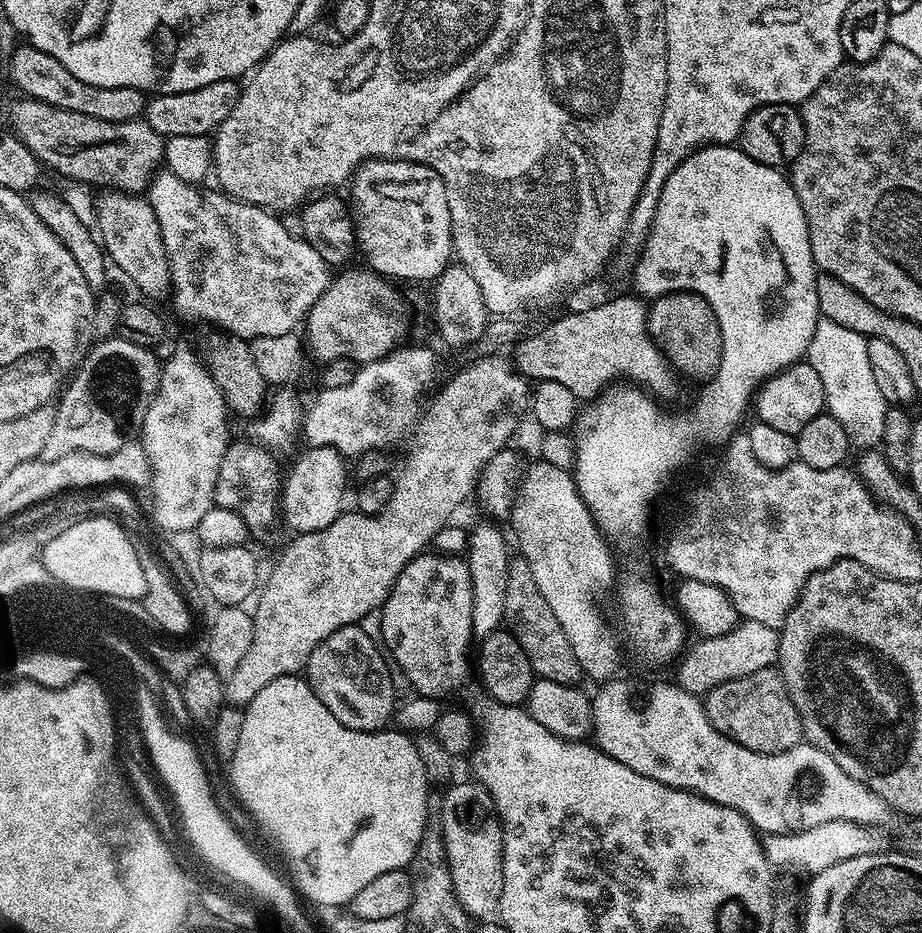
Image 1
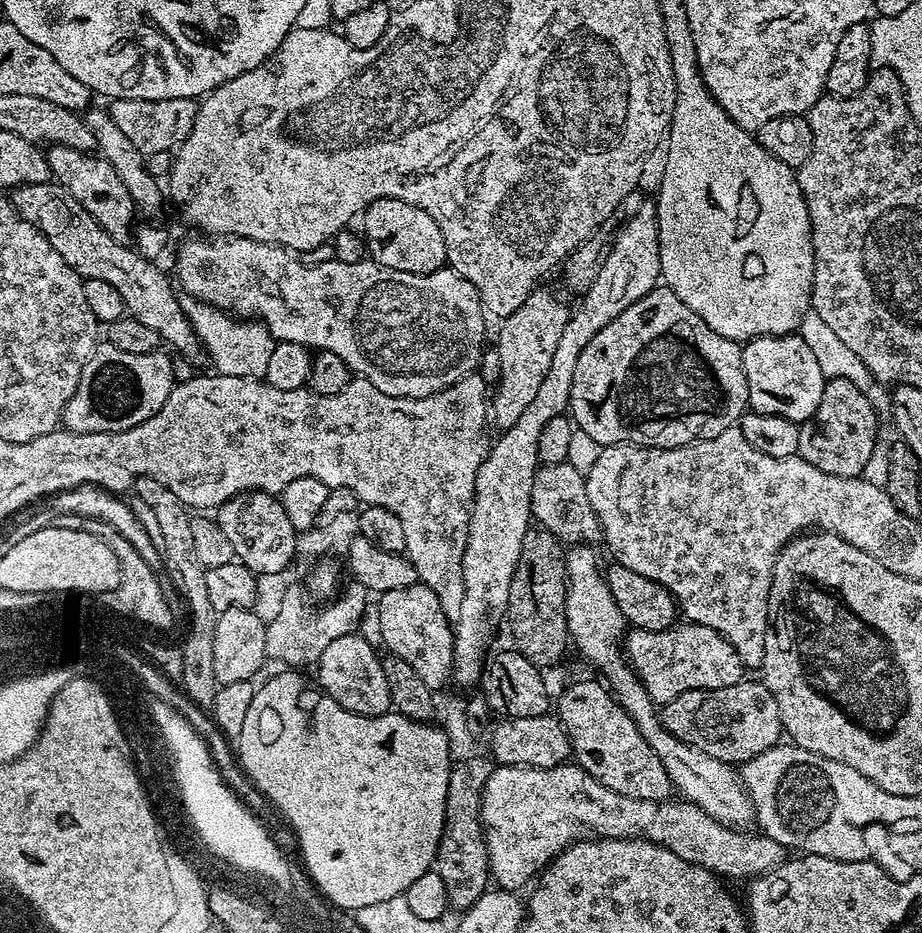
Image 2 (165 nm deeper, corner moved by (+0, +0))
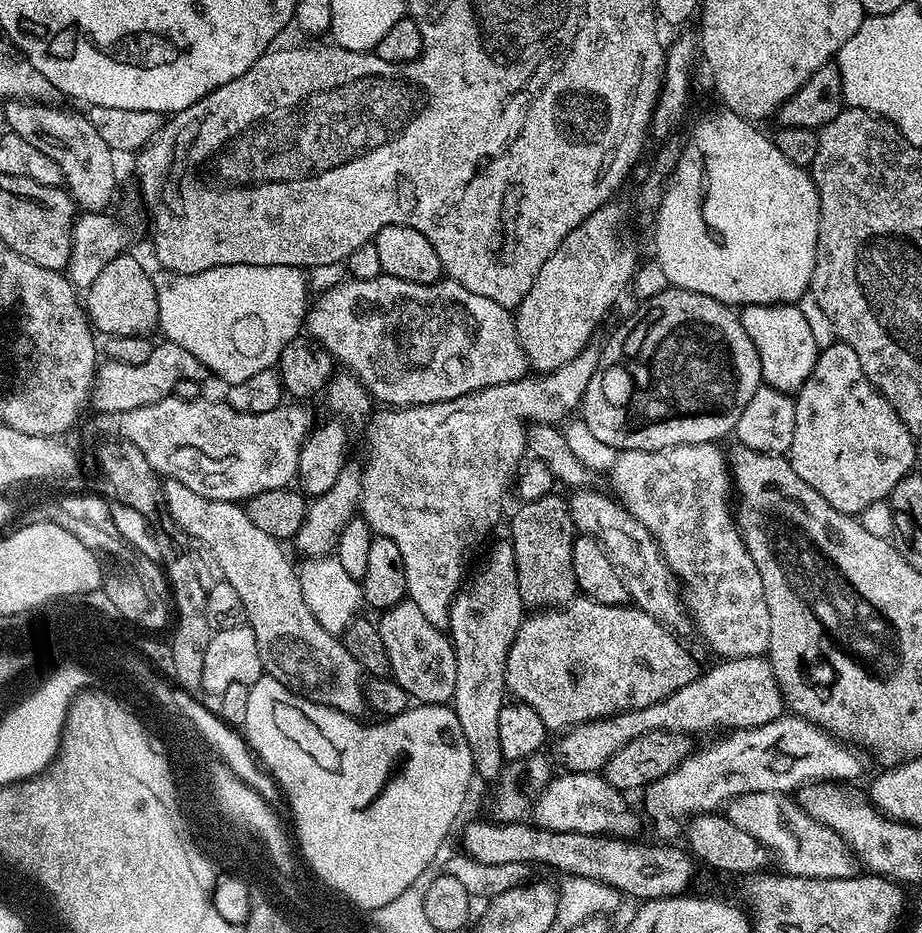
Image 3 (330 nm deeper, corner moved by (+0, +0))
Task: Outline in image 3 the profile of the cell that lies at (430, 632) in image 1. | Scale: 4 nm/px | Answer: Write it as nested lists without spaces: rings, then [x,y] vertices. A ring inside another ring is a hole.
[[[407,598],[379,613],[378,623],[386,655],[390,658],[391,679],[416,704],[448,704],[454,694],[456,659],[452,641],[422,615],[422,610]]]

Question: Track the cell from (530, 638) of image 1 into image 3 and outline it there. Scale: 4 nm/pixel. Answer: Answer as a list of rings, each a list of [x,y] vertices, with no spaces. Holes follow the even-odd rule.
[[[553,494],[534,502],[523,502],[519,507],[512,516],[510,536],[516,555],[518,594],[522,594],[522,602],[528,610],[562,608],[572,603],[578,592],[570,563],[574,529],[568,500]]]

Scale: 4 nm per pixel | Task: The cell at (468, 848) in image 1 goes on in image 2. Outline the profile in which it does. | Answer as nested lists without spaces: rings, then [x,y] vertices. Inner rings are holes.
[[[565,762],[555,765],[552,768],[530,768],[522,765],[499,765],[490,774],[490,778],[486,778],[484,789],[480,792],[480,826],[484,832],[484,846],[488,855],[488,871],[491,879],[494,881],[495,887],[500,890],[520,890],[528,879],[539,877],[540,873],[547,867],[549,861],[557,856],[564,848],[569,848],[571,844],[575,844],[578,840],[586,840],[592,837],[603,838],[605,840],[631,840],[639,838],[641,840],[649,840],[655,844],[660,844],[666,850],[670,850],[674,854],[678,854],[678,858],[682,858],[691,864],[702,866],[707,872],[715,872],[721,878],[727,876],[744,876],[743,878],[751,878],[753,876],[765,876],[770,870],[777,868],[779,864],[784,863],[786,859],[786,849],[778,842],[774,842],[774,838],[757,834],[751,836],[751,831],[732,828],[728,824],[718,822],[714,818],[710,818],[710,814],[706,814],[706,810],[702,810],[696,804],[690,804],[683,798],[669,798],[657,803],[654,800],[639,800],[638,798],[630,798],[622,794],[614,794],[614,790],[610,790],[606,786],[602,786],[602,782],[598,782],[590,774],[586,774],[586,770],[582,770],[575,762]]]

